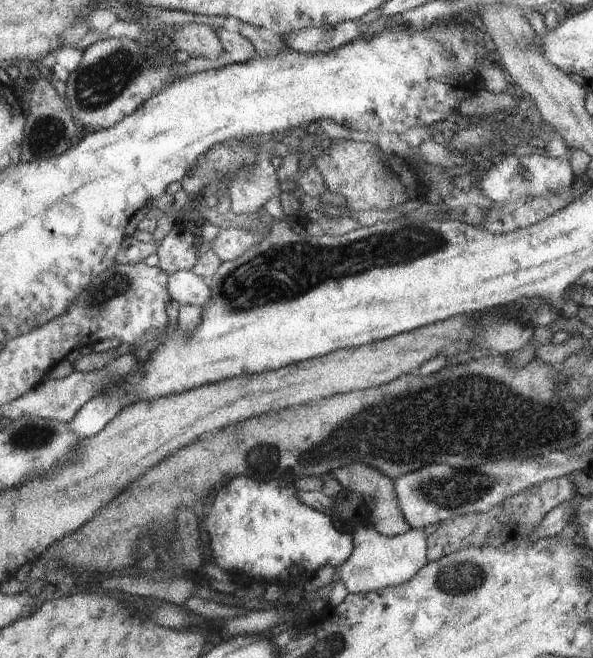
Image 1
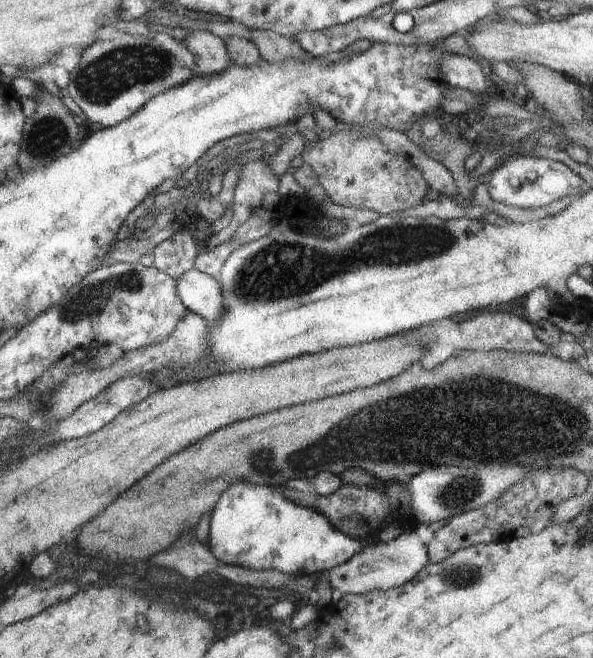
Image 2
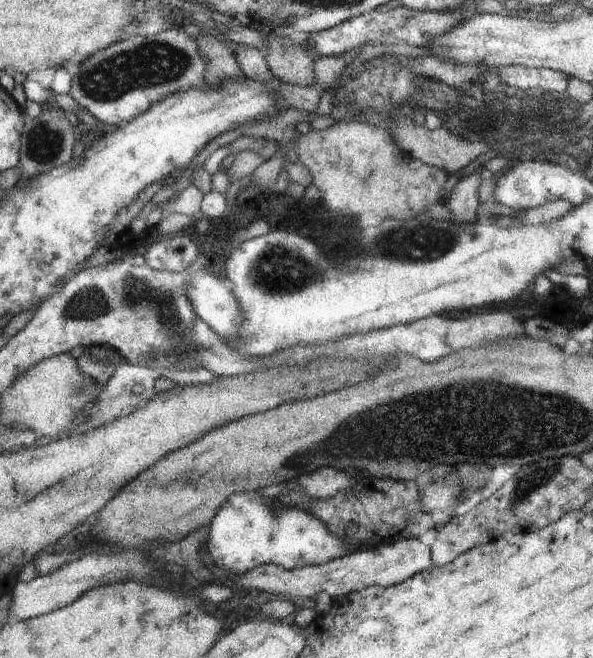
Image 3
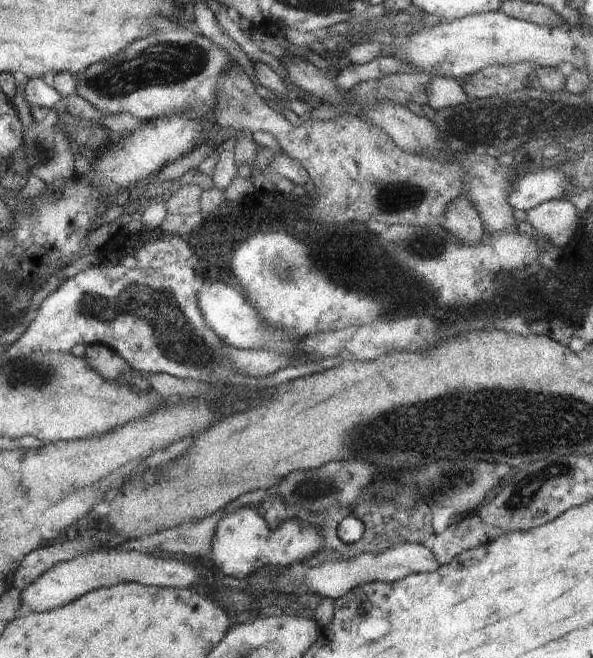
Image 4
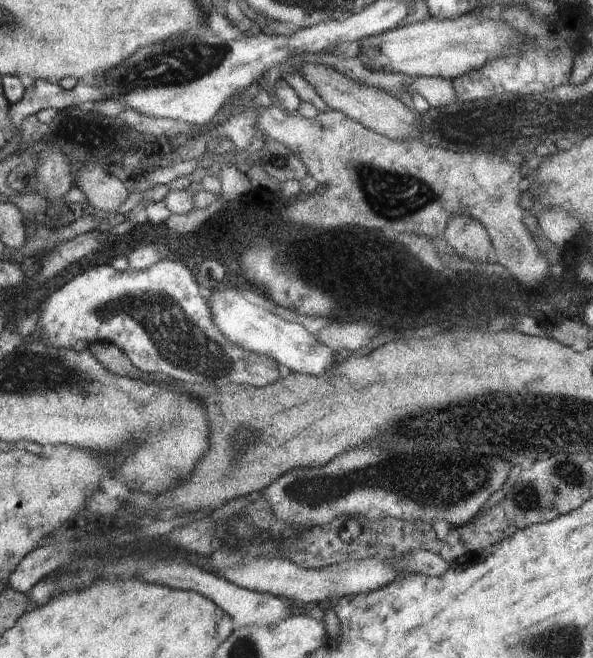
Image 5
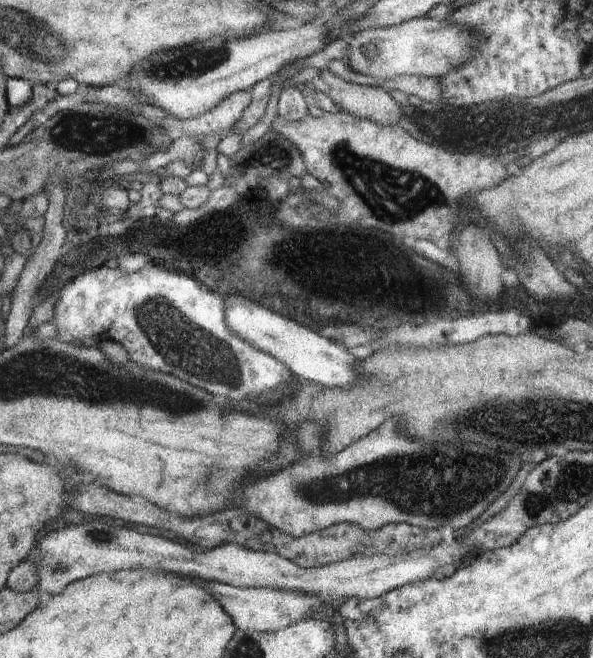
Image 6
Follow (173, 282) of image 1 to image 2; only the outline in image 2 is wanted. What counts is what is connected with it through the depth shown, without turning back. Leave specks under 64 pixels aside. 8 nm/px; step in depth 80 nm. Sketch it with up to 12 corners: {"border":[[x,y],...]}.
{"border":[[194,268],[181,274],[176,296],[207,321],[223,315],[218,281]]}

